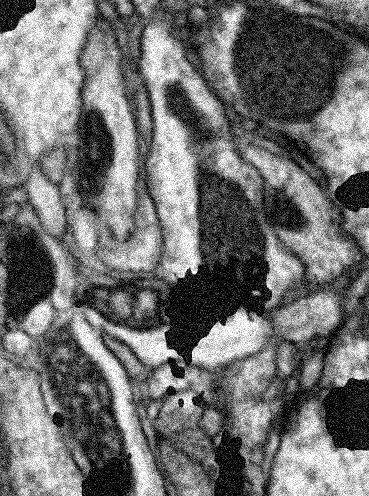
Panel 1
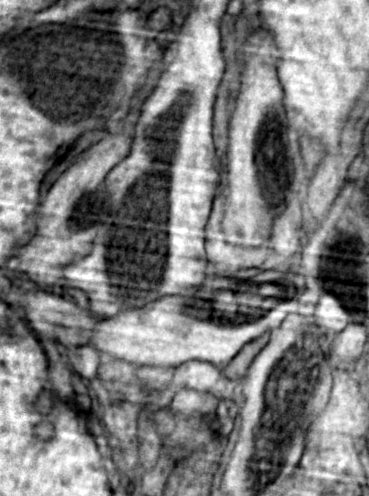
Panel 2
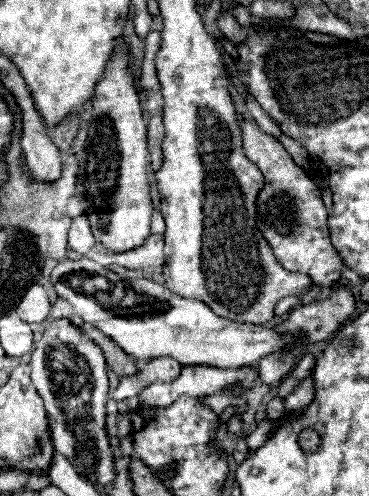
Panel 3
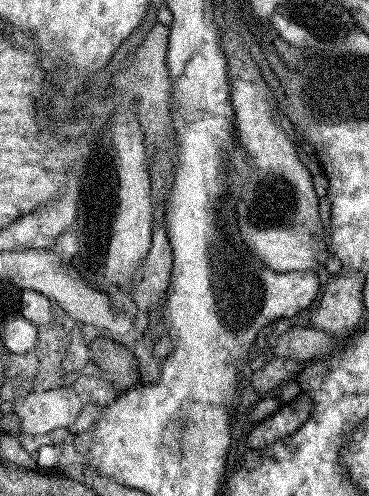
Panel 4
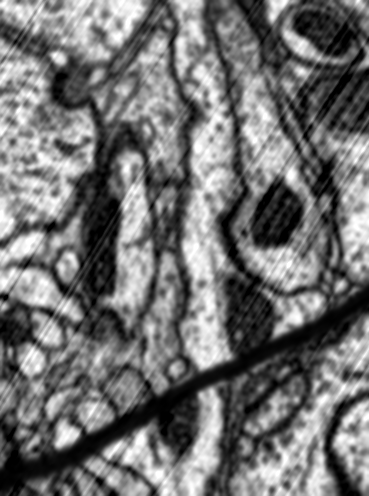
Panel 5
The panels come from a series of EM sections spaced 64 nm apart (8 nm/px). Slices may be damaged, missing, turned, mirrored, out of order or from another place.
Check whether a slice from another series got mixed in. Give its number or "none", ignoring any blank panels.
none

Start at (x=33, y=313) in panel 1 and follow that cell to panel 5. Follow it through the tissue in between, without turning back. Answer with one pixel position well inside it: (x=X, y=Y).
(x=45, y=329)

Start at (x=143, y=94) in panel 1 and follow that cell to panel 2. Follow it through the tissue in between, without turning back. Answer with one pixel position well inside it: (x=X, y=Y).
(x=220, y=119)

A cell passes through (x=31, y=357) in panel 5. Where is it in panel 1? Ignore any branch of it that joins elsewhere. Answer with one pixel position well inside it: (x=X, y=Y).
(x=16, y=341)

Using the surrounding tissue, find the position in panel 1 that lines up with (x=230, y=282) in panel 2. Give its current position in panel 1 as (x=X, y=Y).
(x=139, y=284)

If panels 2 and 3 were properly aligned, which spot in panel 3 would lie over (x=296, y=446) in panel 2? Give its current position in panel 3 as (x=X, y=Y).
(x=57, y=437)

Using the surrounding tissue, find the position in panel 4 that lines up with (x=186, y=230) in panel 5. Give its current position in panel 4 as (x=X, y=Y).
(x=180, y=215)

